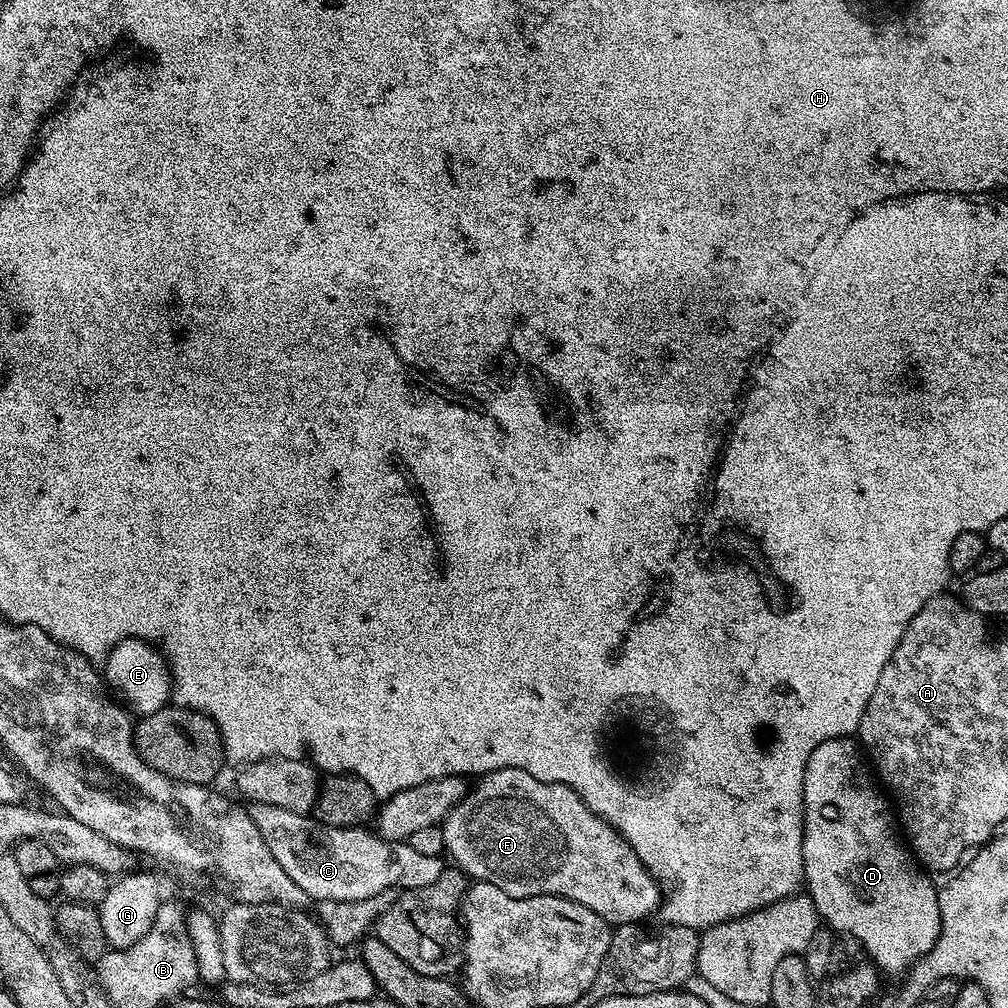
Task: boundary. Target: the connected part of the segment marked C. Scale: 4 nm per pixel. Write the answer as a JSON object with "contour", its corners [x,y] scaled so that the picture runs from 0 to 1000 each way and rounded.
{"contour":[[[250,798],[248,807],[252,819],[256,819],[256,827],[260,827],[260,835],[268,839],[268,847],[272,847],[276,859],[280,859],[280,863],[288,867],[288,875],[292,875],[292,879],[300,879],[300,883],[310,895],[355,895],[359,891],[371,891],[371,887],[379,887],[379,883],[427,879],[427,875],[434,873],[442,860],[437,849],[418,847],[400,833],[381,833],[372,824],[361,825],[360,820],[332,821],[329,818],[321,818],[309,809],[280,804],[279,801],[267,798]]]}

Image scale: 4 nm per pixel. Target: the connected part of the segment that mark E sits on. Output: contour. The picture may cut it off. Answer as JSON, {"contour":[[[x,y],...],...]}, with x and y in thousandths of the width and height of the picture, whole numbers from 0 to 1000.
{"contour":[[[144,635],[117,637],[117,641],[109,645],[107,654],[102,656],[101,671],[114,693],[136,711],[148,710],[168,701],[171,693],[171,667],[159,644],[151,642]]]}

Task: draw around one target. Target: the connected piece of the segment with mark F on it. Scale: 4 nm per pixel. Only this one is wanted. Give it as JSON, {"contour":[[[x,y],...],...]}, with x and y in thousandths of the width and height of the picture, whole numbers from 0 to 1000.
{"contour":[[[495,762],[475,771],[458,796],[446,804],[438,824],[440,845],[452,852],[451,860],[469,874],[494,879],[494,883],[510,891],[557,889],[589,903],[605,919],[639,915],[656,900],[656,878],[639,862],[639,856],[618,829],[583,802],[570,784],[561,778],[538,776],[521,762]]]}

